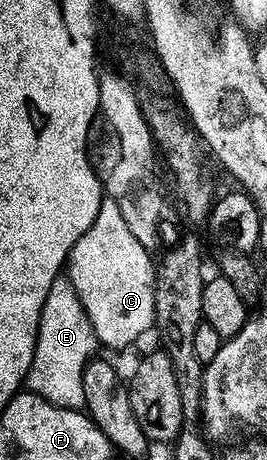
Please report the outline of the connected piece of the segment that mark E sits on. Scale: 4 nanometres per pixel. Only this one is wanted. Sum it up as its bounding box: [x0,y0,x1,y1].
[27,278,98,408]

